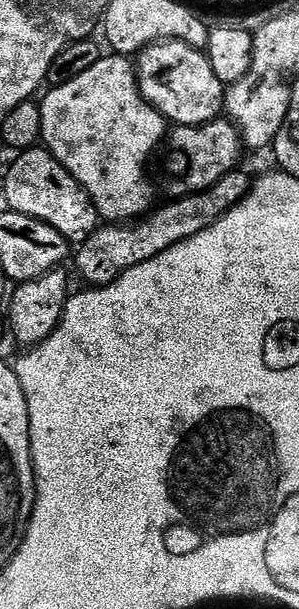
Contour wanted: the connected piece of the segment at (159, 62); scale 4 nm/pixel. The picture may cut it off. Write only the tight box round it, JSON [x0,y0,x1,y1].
[137,40,225,125]

